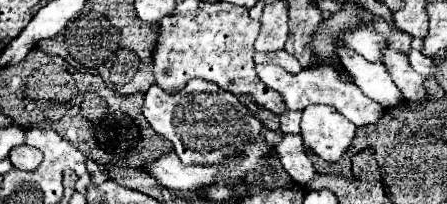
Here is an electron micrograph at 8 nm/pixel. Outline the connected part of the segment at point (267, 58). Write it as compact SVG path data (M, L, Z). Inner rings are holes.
M279 50L279 52L255 52L255 64L279 64L283 66L287 72L301 72L301 64L291 56L287 54L285 50Z

